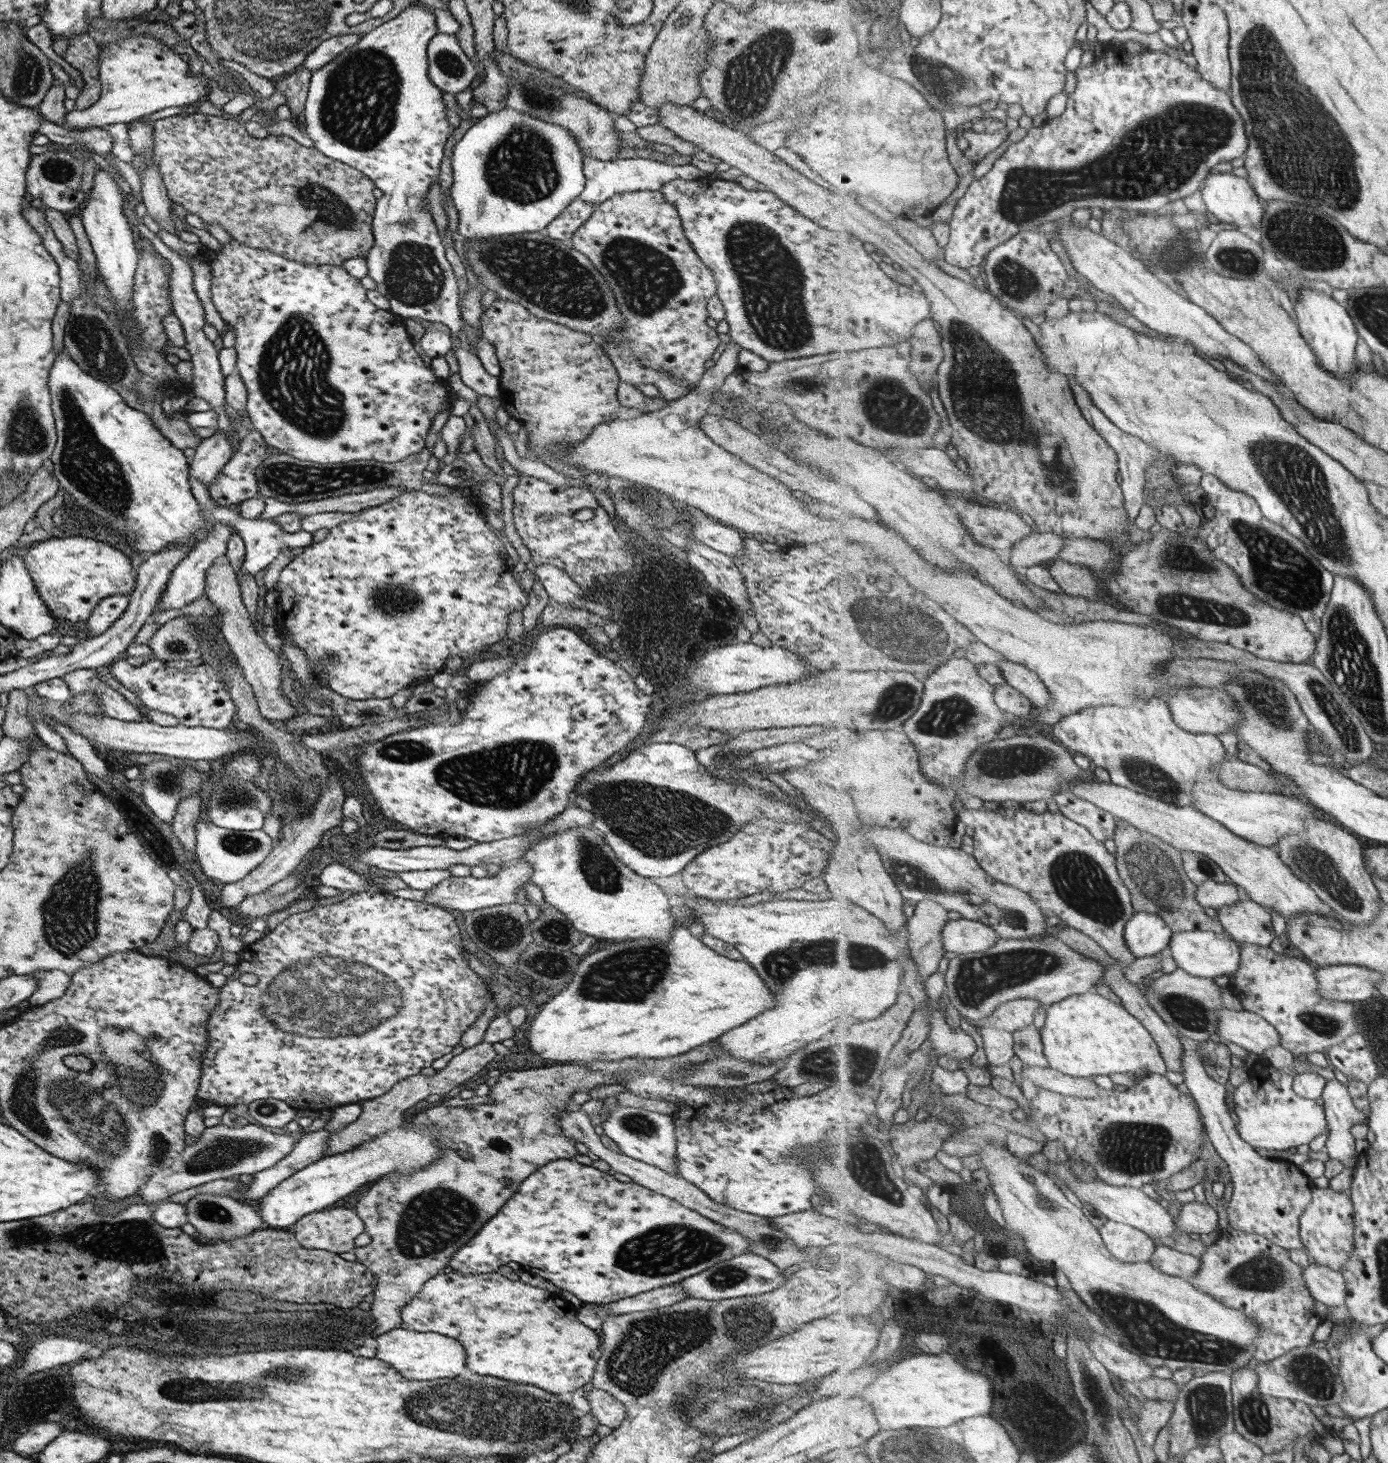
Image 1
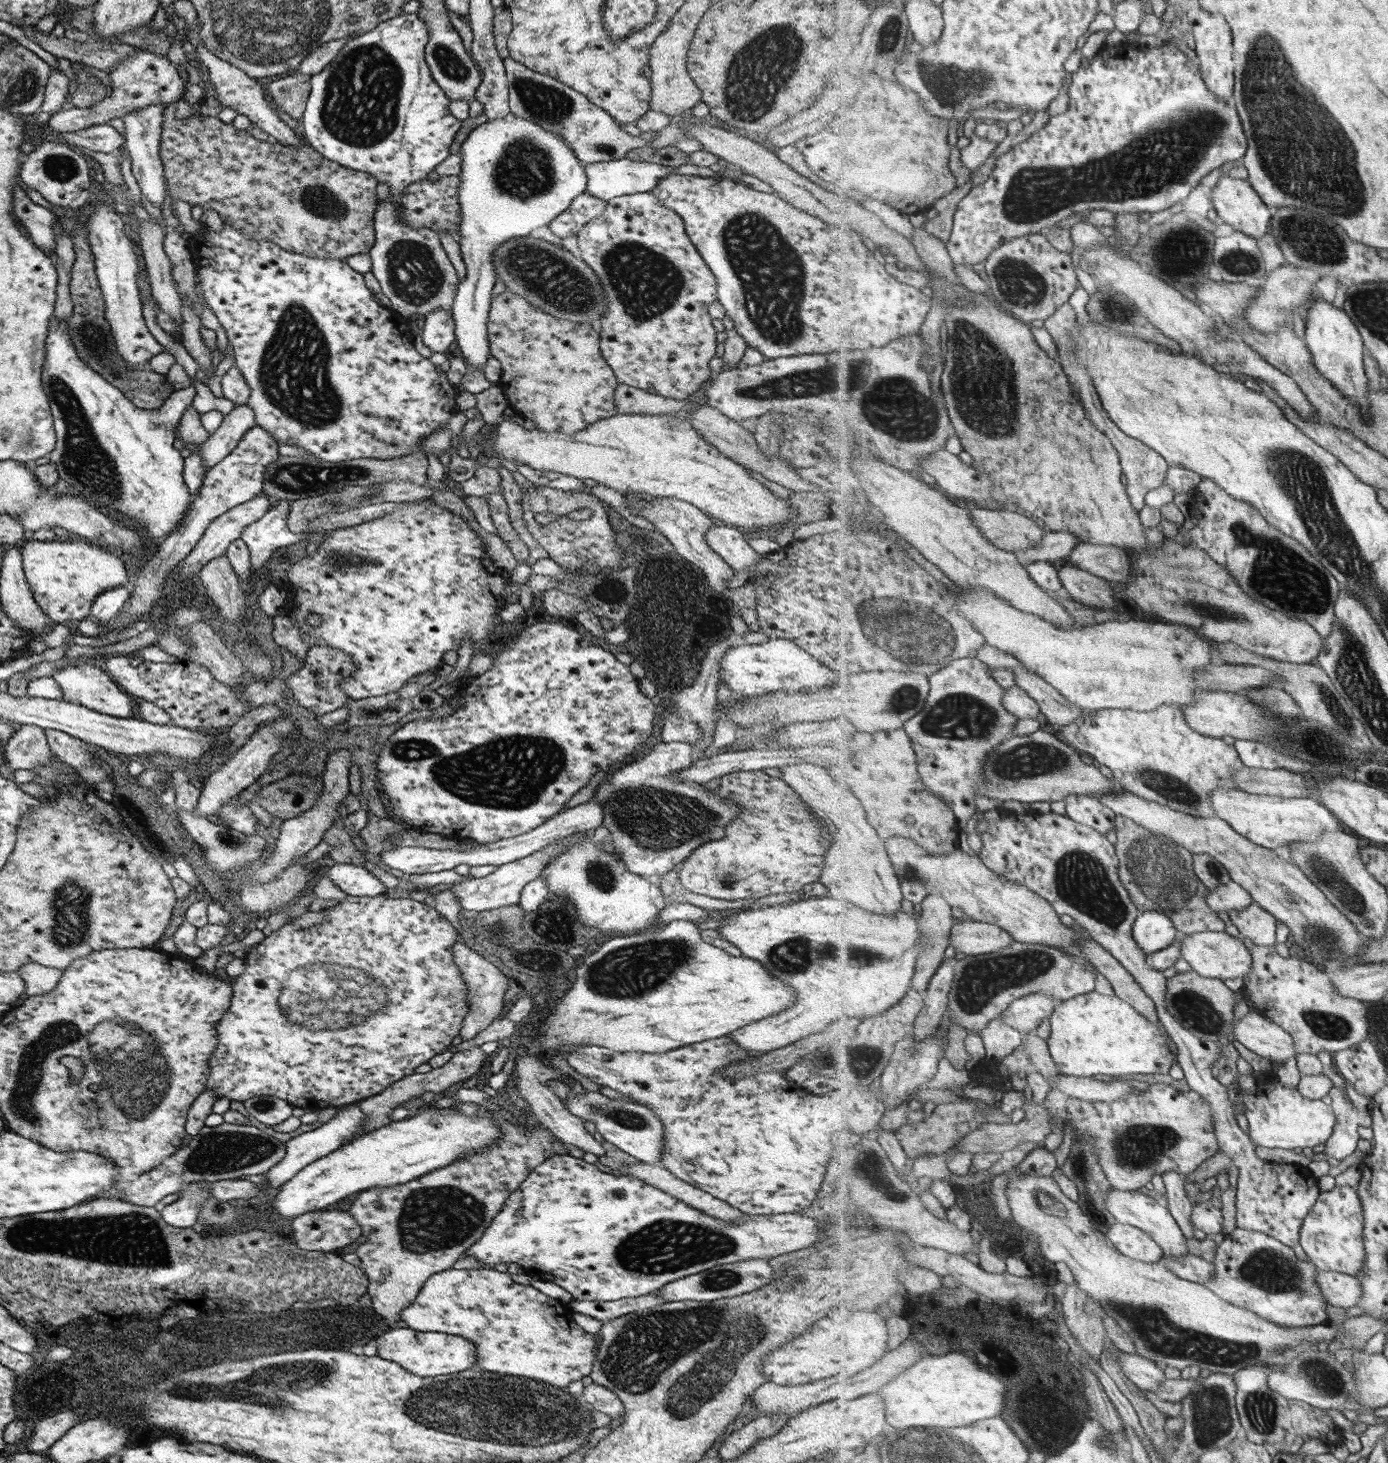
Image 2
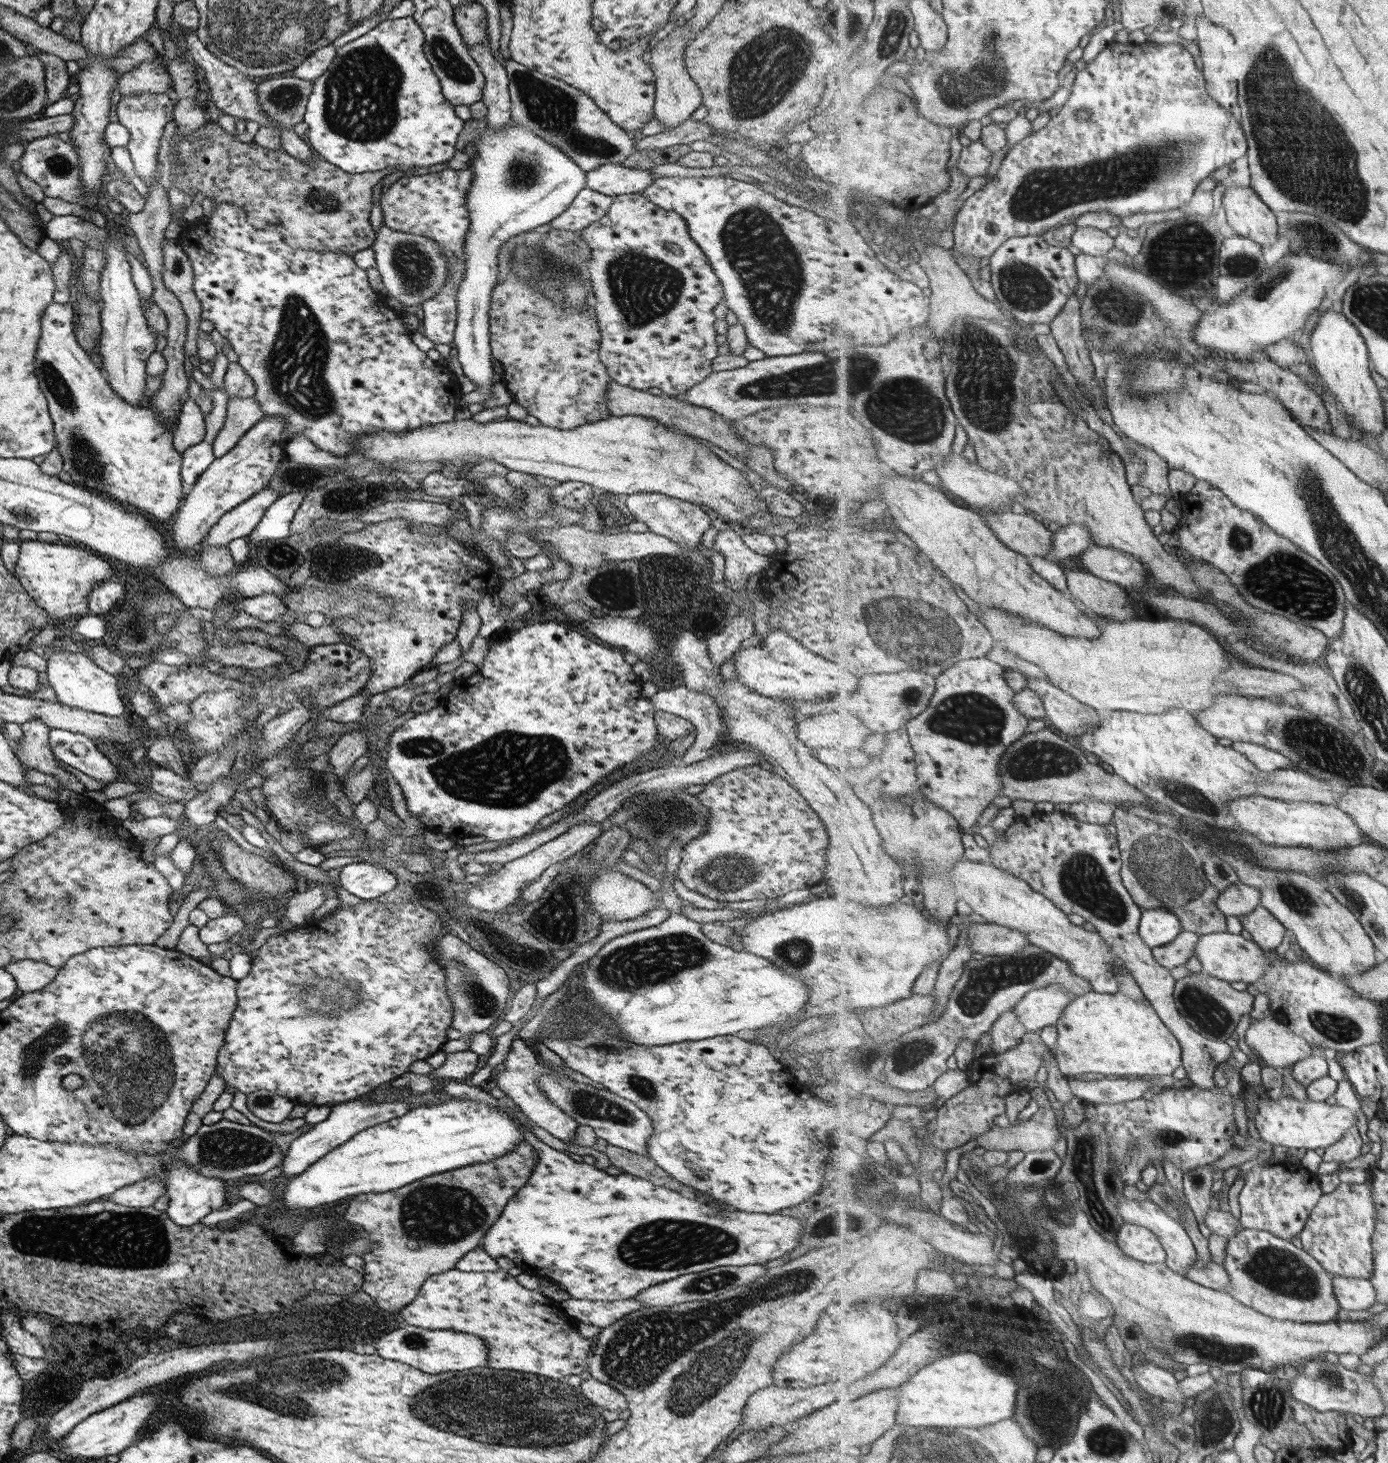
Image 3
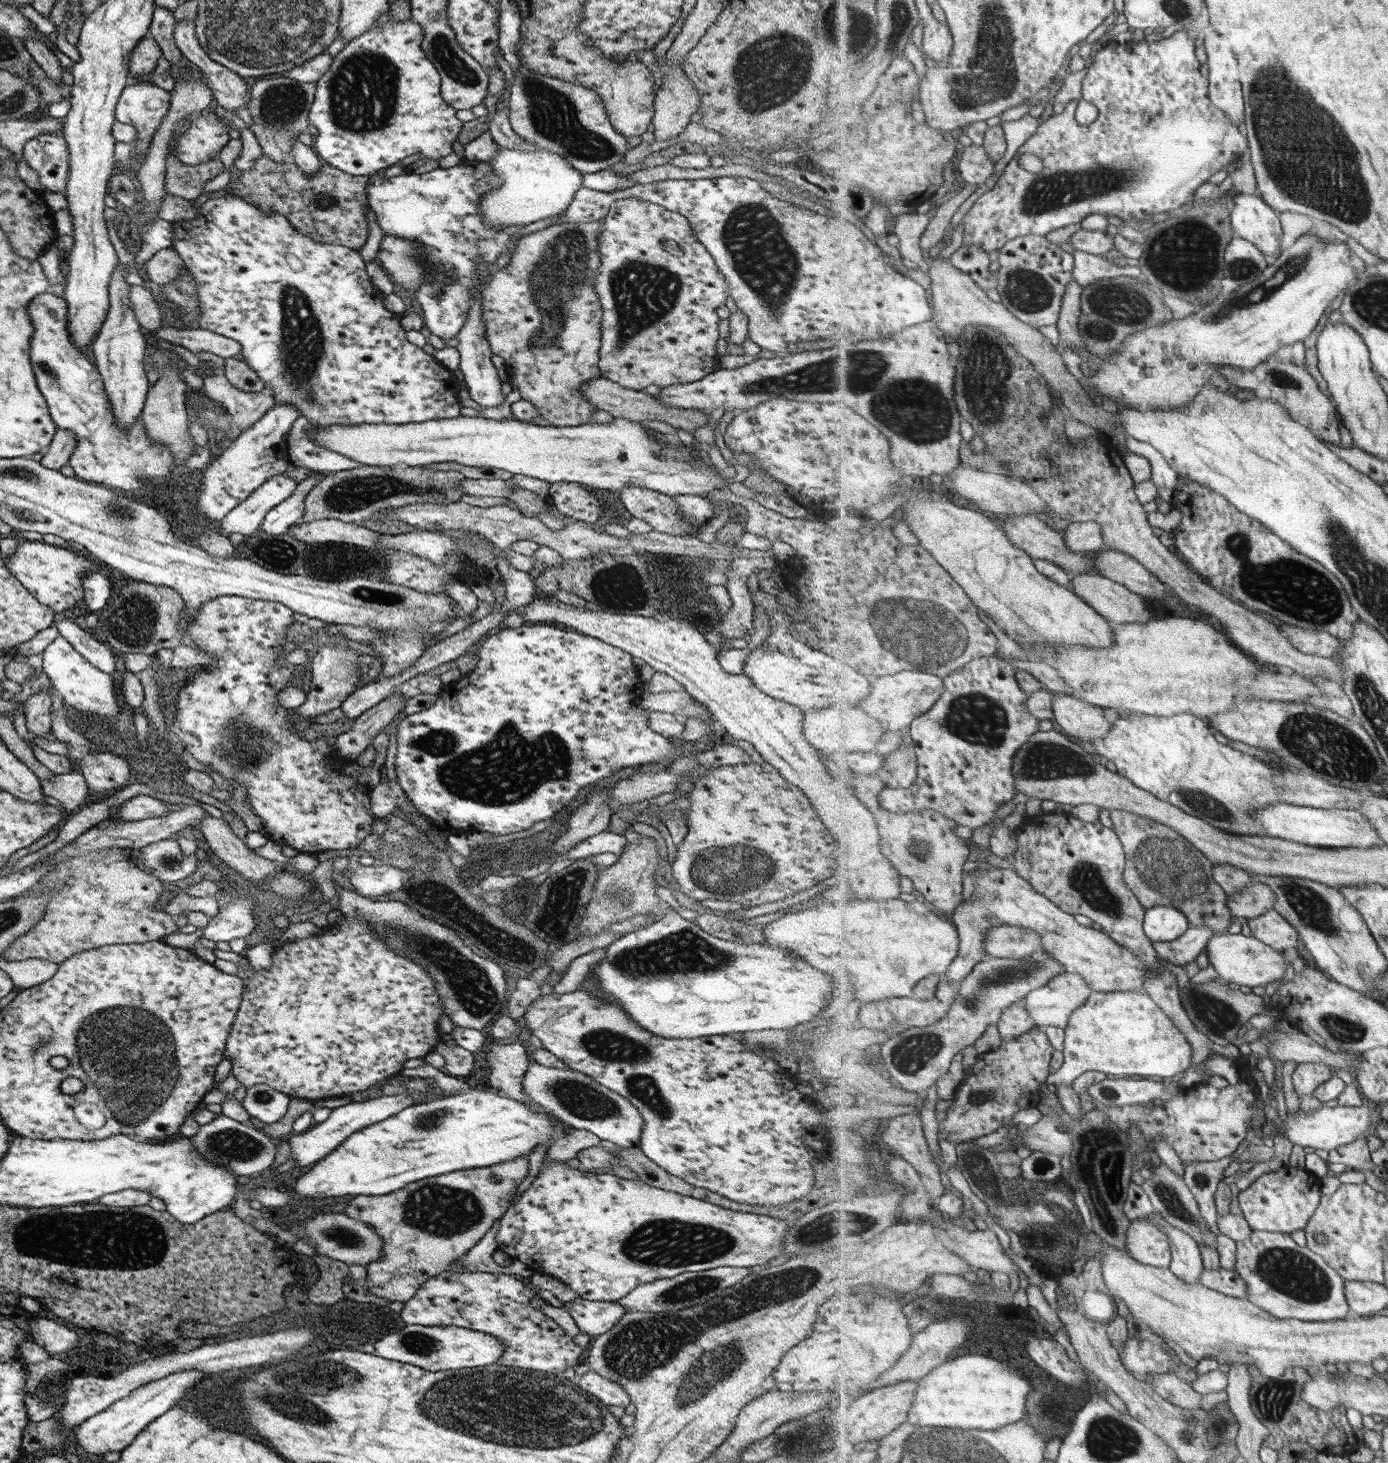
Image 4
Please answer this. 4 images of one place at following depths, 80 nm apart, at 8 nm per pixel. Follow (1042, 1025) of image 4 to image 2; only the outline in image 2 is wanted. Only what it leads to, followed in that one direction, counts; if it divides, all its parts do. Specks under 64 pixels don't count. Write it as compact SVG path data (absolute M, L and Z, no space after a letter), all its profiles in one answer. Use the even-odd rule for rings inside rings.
M1031 995L1015 1000L1003 1012L999 1019L1003 1019L1005 1024L1017 1028L1022 1034L1035 1032L1041 1022L1052 1017L1055 1008L1061 1004L1060 1000L1053 1000L1049 996Z

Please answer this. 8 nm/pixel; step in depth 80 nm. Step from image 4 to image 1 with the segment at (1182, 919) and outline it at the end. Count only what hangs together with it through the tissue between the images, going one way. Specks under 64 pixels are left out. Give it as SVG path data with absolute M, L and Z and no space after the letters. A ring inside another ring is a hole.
M1151 910L1136 913L1125 929L1129 948L1138 958L1164 952L1170 946L1173 935L1173 929L1168 922Z

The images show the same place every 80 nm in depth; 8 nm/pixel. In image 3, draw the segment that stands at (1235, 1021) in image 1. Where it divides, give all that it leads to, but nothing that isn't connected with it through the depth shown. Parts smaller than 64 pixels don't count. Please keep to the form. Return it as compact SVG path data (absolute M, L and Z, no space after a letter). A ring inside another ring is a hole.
M1271 1015L1264 1019L1251 1019L1245 1042L1267 1064L1281 1070L1316 1053L1307 1040Z

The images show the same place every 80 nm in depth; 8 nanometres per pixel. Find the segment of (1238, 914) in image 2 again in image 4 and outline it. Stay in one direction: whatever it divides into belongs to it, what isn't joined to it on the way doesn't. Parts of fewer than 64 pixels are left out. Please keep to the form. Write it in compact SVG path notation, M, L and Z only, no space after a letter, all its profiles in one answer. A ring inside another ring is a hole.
M1277 909L1247 920L1253 936L1269 946L1292 953L1301 939L1298 930Z

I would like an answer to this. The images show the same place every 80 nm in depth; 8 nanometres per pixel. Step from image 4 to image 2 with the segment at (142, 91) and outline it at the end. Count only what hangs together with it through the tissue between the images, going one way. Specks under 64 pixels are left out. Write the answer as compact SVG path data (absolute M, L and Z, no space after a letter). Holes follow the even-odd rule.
M149 105L136 111L125 113L122 116L124 126L124 149L130 160L130 171L135 178L141 193L156 208L161 207L165 198L165 186L163 185L164 172L162 160L159 156L159 136L162 131L163 105Z

